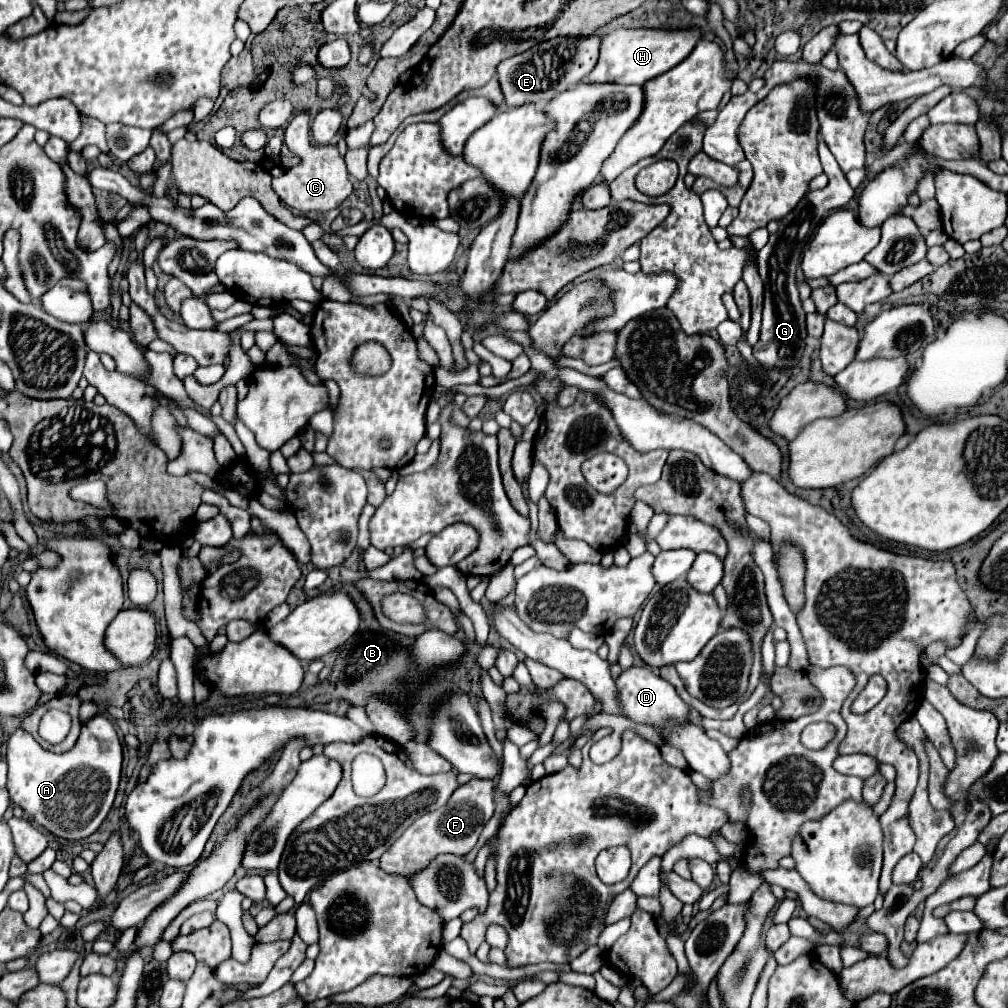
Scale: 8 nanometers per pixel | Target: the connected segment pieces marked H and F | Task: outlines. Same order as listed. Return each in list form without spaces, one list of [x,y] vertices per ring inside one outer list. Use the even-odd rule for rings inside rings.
[[[611,30],[605,32],[601,38],[599,48],[599,60],[595,68],[585,76],[585,82],[589,84],[643,84],[645,80],[651,80],[659,74],[665,74],[669,68],[685,60],[689,56],[689,50],[701,40],[701,34],[697,30],[689,32],[653,32],[653,30]]]
[[[469,780],[467,784],[459,786],[457,792],[449,798],[449,802],[435,810],[421,816],[417,822],[413,822],[379,858],[381,868],[387,874],[401,874],[401,876],[413,876],[421,870],[425,870],[431,860],[439,854],[467,854],[481,834],[481,828],[487,824],[487,820],[493,816],[495,804],[491,796],[491,782],[489,780]]]

